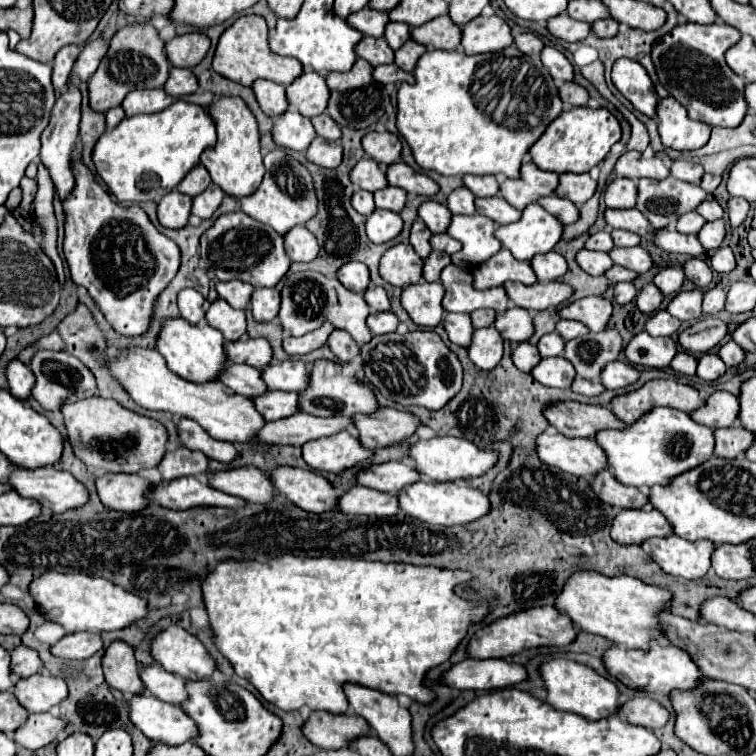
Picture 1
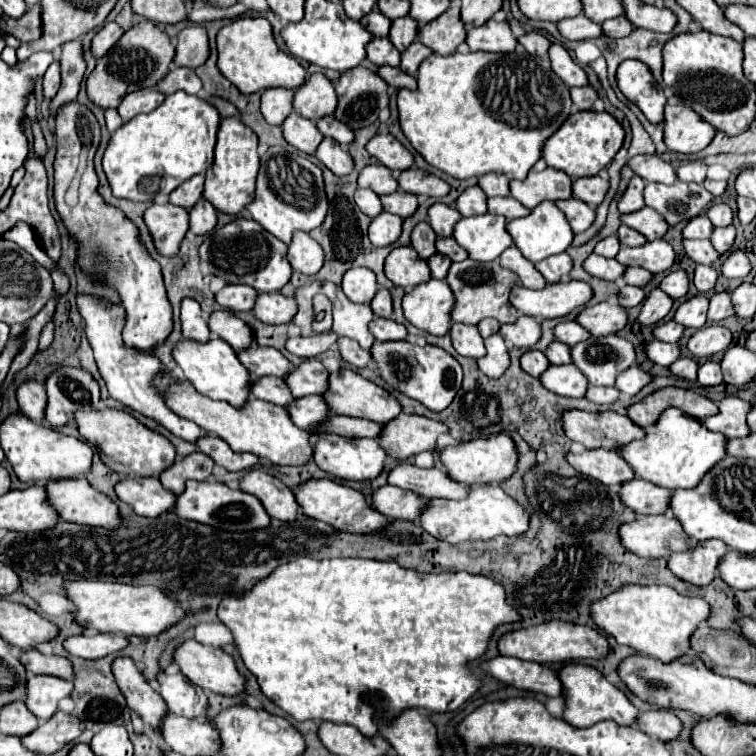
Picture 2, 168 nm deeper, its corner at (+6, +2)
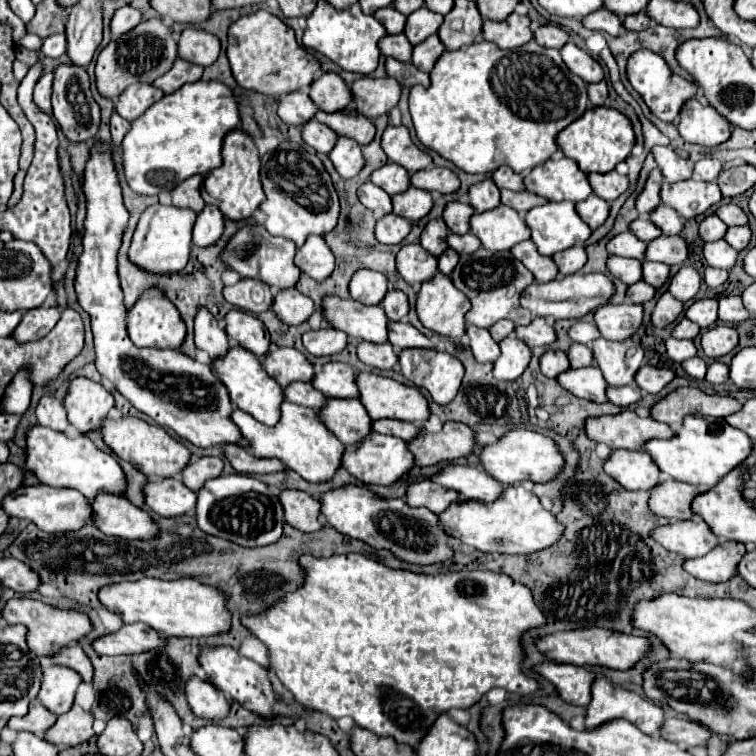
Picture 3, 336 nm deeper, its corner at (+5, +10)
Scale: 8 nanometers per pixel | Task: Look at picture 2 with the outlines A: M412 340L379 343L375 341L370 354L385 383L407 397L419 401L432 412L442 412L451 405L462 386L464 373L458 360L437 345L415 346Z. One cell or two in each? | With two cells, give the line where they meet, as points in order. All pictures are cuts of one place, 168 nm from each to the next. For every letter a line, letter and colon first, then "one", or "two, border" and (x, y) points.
A: one

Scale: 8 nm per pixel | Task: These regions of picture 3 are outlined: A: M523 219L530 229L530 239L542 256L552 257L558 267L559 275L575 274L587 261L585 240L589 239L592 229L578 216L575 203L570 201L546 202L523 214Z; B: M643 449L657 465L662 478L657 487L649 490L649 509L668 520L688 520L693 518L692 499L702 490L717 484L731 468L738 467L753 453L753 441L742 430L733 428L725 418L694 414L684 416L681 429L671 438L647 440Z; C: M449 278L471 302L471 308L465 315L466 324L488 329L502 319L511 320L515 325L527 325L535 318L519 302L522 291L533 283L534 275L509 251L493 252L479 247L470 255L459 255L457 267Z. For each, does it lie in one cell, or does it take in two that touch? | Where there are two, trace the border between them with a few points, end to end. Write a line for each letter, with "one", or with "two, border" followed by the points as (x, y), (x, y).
A: two, border (584, 244), (582, 242), (576, 243), (565, 250), (556, 251), (550, 256)
B: two, border (661, 479), (670, 478), (686, 481), (696, 485), (701, 490)
C: one

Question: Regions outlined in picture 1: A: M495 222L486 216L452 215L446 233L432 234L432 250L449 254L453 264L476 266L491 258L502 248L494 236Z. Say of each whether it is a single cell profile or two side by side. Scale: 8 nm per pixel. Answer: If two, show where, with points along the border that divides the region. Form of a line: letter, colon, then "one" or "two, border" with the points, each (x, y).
A: two, border (446, 233), (454, 237), (461, 246), (458, 251), (450, 255)

